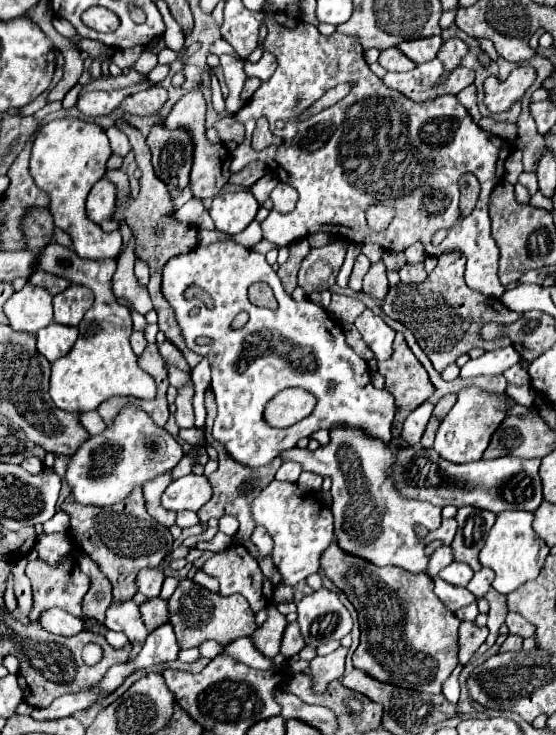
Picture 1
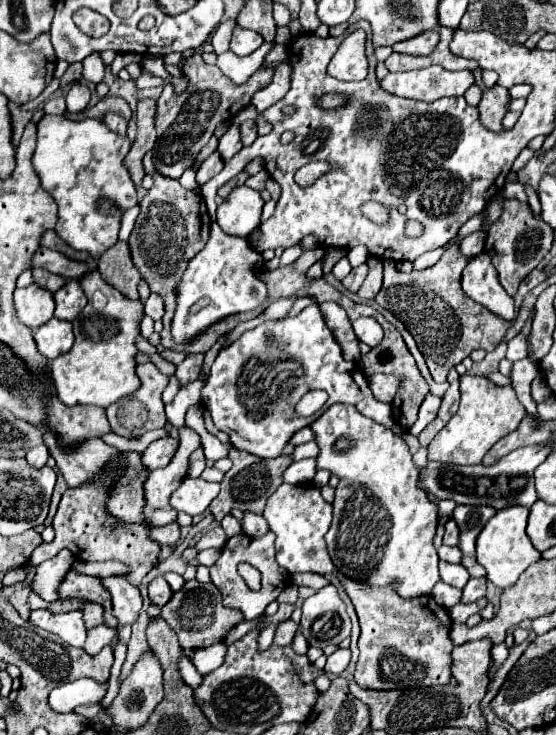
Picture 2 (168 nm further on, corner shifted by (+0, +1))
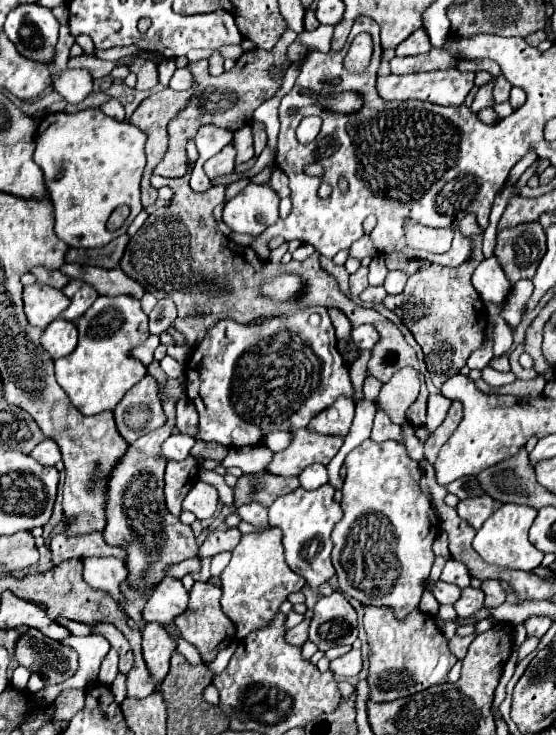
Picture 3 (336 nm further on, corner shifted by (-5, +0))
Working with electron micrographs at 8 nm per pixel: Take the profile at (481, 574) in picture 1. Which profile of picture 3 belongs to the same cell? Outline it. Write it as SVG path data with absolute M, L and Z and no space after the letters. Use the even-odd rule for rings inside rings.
M462 589L462 597L454 603L458 617L472 617L476 611L484 607L484 593L482 589Z

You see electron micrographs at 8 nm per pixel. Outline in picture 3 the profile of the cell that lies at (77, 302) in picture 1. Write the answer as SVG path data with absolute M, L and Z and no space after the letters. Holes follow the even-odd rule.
M78 279L70 281L62 291L64 291L64 293L68 295L68 299L72 301L70 307L62 313L62 317L64 317L66 321L76 321L76 319L94 303L94 299L98 297L98 293L96 293L94 287L90 287L90 285L84 283L84 281L78 281Z

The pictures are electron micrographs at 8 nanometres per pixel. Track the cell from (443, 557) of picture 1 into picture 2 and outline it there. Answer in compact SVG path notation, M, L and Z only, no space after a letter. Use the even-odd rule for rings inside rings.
M441 546L439 550L439 558L447 560L447 562L461 562L461 550L455 546Z

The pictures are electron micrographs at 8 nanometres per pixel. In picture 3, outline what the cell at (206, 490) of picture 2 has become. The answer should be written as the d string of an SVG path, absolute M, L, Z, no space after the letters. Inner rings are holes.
M196 481L196 485L190 489L190 493L182 503L182 509L192 511L200 521L210 519L216 513L216 507L218 507L218 491L204 481Z

